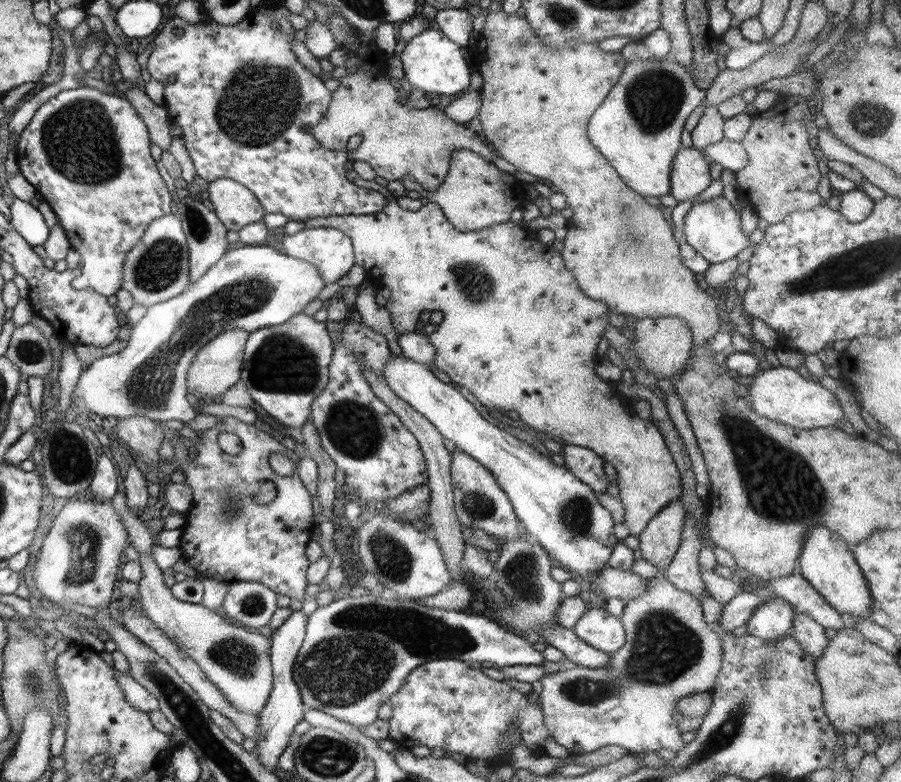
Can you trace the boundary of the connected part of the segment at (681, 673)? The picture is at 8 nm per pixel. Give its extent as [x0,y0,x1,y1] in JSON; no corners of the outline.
[537,577,722,755]

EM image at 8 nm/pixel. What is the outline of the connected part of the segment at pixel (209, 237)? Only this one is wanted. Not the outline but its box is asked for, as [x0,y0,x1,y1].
[173,194,230,288]

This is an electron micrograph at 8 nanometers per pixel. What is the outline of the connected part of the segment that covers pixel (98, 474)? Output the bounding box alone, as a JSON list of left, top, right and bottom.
[88,451,117,503]

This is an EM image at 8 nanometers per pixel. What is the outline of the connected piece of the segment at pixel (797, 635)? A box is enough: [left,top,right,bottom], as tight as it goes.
[791,612,827,660]

